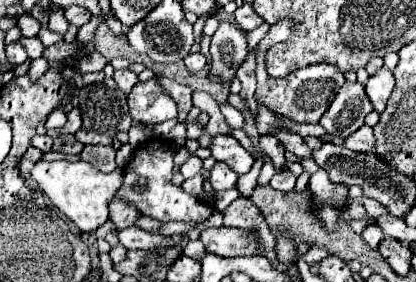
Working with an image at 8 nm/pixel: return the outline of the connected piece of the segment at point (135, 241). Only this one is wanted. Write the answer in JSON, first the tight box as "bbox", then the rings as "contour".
{"bbox":[117,227,171,249],"contour":[[[129,227],[117,233],[119,243],[127,249],[155,249],[155,247],[169,247],[171,241],[161,235],[151,235],[139,227]]]}

